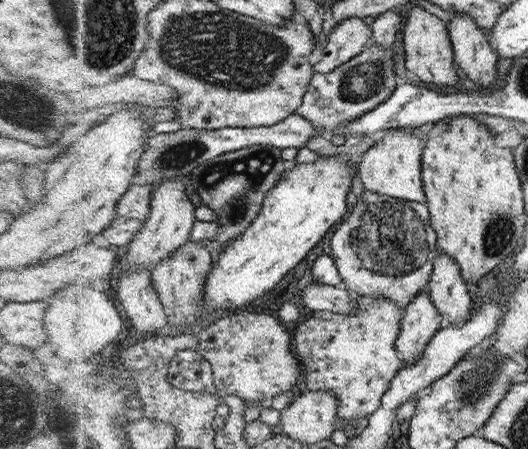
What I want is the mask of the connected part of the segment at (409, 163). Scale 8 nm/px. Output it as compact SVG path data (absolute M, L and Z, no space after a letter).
M386 129L378 135L375 144L361 155L359 176L367 191L396 197L402 200L424 203L425 188L420 180L420 156L422 142L412 134L412 129Z

